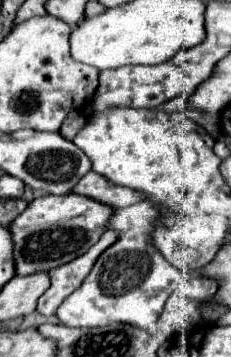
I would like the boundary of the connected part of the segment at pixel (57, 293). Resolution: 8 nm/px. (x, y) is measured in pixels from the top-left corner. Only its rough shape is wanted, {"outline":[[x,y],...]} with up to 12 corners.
{"outline":[[106,230],[98,244],[62,268],[48,272],[50,288],[36,312],[52,316],[82,284],[94,260],[114,240]]}

